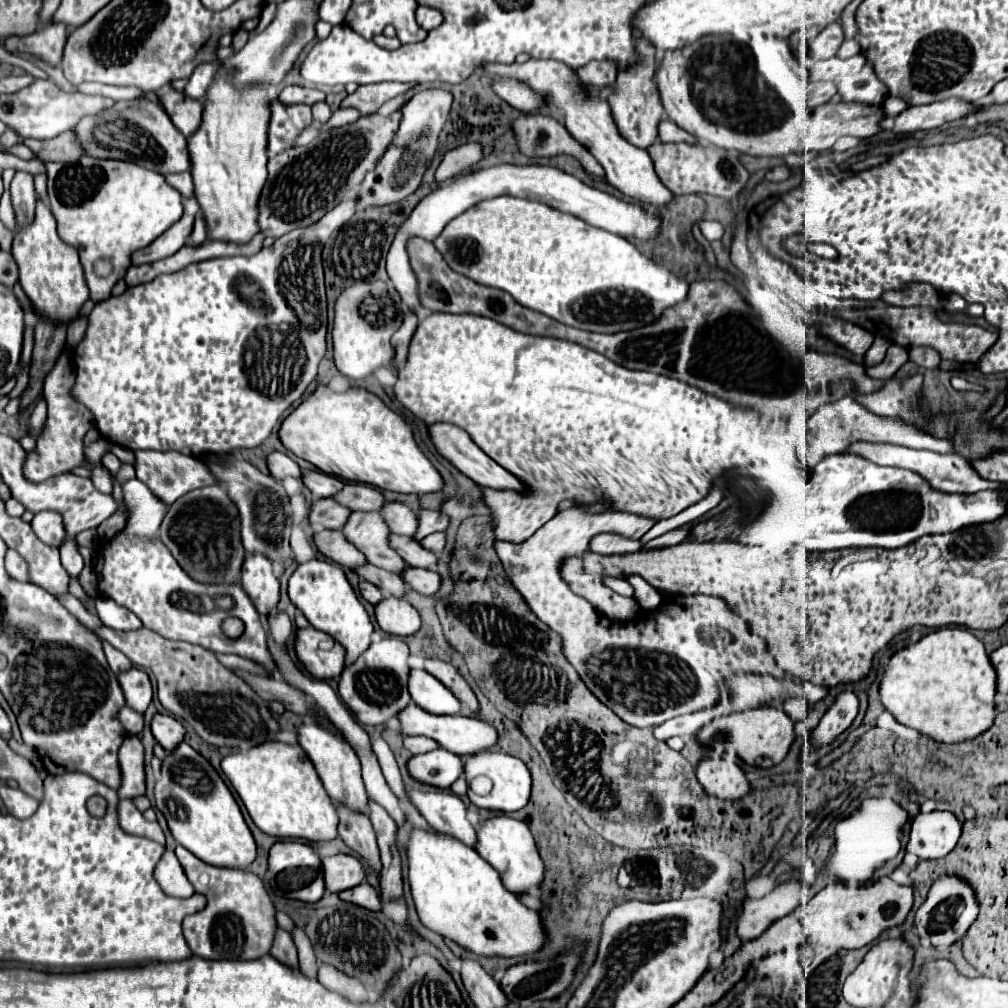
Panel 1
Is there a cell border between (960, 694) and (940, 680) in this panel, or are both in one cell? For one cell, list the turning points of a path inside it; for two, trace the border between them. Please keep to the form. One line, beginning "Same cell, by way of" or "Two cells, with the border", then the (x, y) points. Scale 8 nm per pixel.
Same cell, by way of (953, 686)

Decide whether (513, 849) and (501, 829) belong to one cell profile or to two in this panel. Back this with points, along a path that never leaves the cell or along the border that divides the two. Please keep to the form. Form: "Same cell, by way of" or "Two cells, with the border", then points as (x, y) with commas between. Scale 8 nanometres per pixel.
Same cell, by way of (506, 839)

